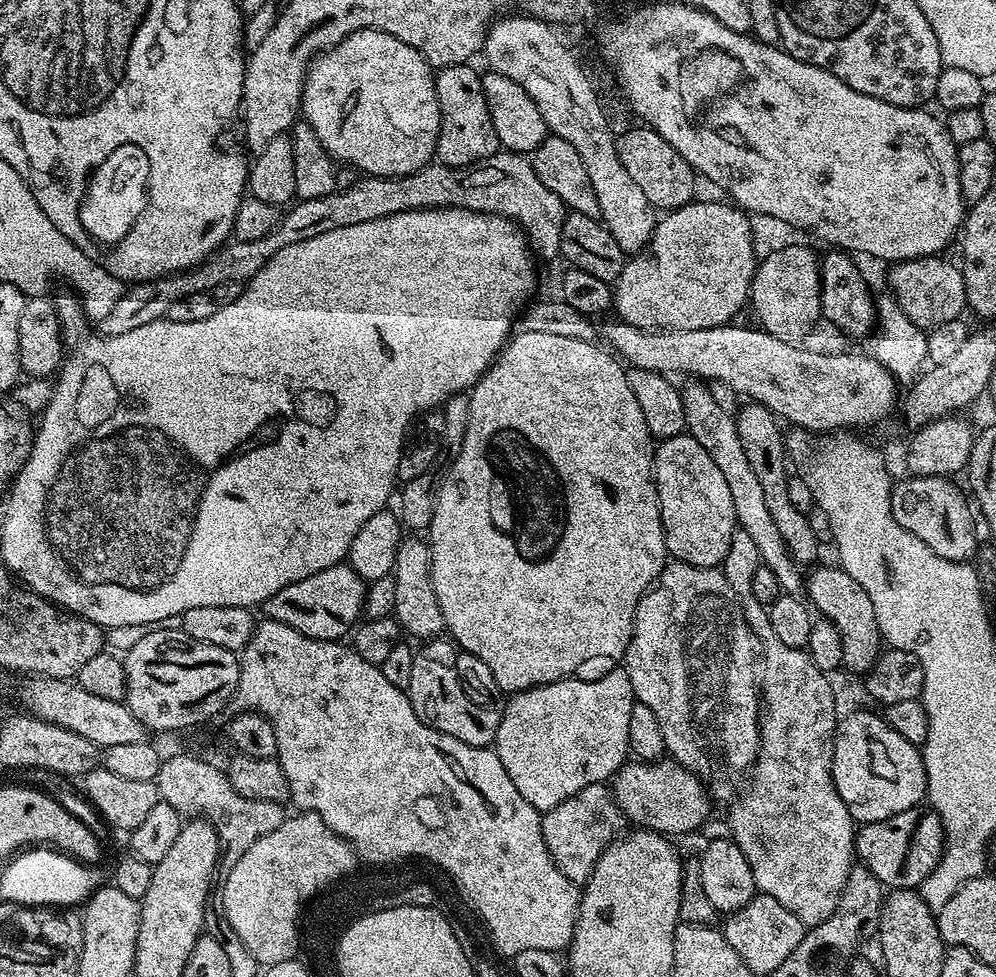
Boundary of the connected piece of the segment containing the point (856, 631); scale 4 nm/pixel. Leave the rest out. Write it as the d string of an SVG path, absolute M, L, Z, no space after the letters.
M839 566L833 568L813 567L807 573L808 600L811 607L821 617L830 618L838 630L838 638L842 638L842 665L852 672L867 674L874 666L882 651L882 637L878 618L874 618L874 602L866 595L866 590L846 574L846 570Z

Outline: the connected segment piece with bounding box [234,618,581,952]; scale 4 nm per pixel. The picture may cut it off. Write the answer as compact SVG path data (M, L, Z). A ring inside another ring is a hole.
M261 619L256 625L250 642L243 648L238 656L240 662L240 681L236 687L234 697L235 707L240 710L262 714L274 726L274 738L278 738L278 750L275 759L279 760L282 770L286 774L288 794L291 803L296 803L297 809L318 814L336 836L342 837L351 844L353 850L364 851L364 856L370 858L386 858L399 852L422 850L427 856L442 858L442 863L452 867L452 872L460 876L460 881L469 887L469 895L482 906L484 920L492 923L492 930L501 939L501 945L506 946L511 952L522 950L550 950L560 952L567 949L572 942L576 915L580 909L581 889L574 882L562 874L554 866L554 858L550 858L546 842L542 838L540 809L530 806L522 794L518 794L514 782L510 782L510 774L506 774L506 766L496 756L491 747L475 748L469 744L458 742L458 738L450 738L450 734L442 734L436 728L431 728L420 719L414 706L408 701L408 693L403 688L393 686L386 679L386 674L378 664L366 662L362 654L344 642L334 640L315 640L290 626L277 620Z

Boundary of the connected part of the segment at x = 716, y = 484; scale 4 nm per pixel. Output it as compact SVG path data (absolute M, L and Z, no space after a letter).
M681 434L655 445L652 471L660 499L664 546L672 560L699 568L720 568L738 530L730 486L710 454L693 436Z

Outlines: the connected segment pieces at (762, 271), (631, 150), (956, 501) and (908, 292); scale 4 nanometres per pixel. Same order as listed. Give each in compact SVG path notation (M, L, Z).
M788 244L785 248L776 248L768 257L761 259L756 266L756 273L752 279L750 293L750 308L756 311L759 327L769 332L774 338L789 342L803 341L803 336L821 319L820 311L820 262L821 257L816 256L812 248L804 244Z
M647 126L639 127L628 128L616 136L618 158L622 158L622 166L626 166L630 178L634 178L634 183L657 210L671 210L693 203L698 196L698 173L686 158L682 158L682 154L678 154L678 150L674 150L674 146L670 146L670 142L666 142L666 138L662 138L662 134Z
M912 476L907 479L897 479L888 493L894 522L914 534L914 538L926 542L926 546L930 546L938 558L953 562L971 561L971 556L976 552L978 520L965 489L960 489L955 484L957 481L947 476Z
M941 255L923 256L913 260L893 263L888 272L891 295L899 302L900 308L925 332L929 332L946 322L959 319L967 307L963 271Z

